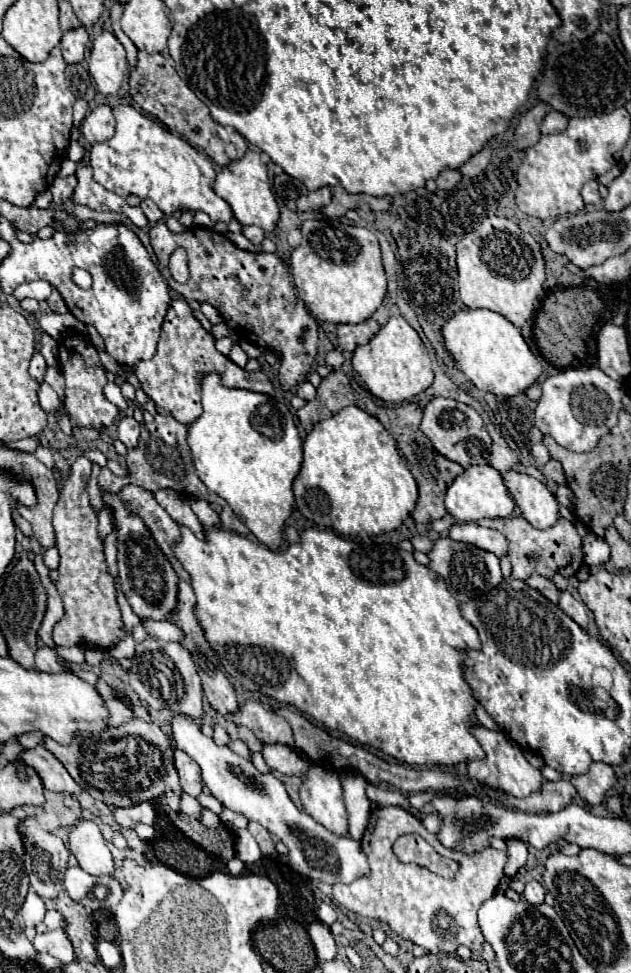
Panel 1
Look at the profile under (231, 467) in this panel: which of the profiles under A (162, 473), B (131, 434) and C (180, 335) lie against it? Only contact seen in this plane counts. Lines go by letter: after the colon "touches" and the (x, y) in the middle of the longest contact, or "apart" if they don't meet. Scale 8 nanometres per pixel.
A: touches (194, 465)
B: apart
C: touches (224, 386)

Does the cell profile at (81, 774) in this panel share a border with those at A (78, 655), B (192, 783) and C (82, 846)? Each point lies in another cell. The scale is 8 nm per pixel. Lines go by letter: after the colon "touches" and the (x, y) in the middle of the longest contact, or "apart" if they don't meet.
A: apart
B: touches (177, 772)
C: apart

